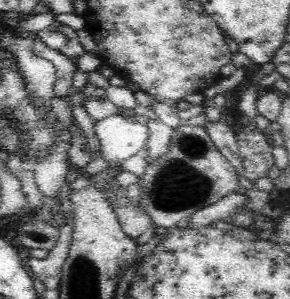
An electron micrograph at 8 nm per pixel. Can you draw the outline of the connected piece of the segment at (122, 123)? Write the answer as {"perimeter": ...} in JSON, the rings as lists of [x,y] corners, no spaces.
{"perimeter":[[[131,113],[109,115],[95,123],[95,133],[100,140],[98,151],[110,163],[126,161],[147,148],[148,126],[144,120]]]}

